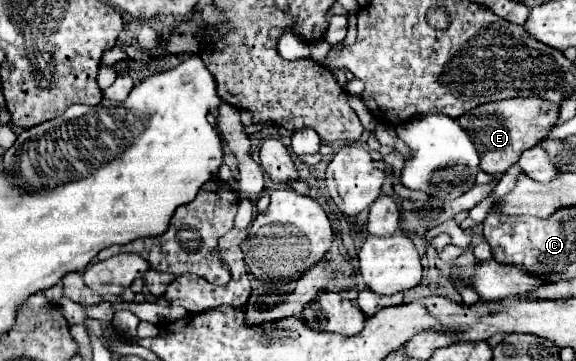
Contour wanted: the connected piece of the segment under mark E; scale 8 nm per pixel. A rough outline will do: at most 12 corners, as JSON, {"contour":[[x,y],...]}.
{"contour":[[530,96],[458,118],[480,168],[504,174],[558,124],[560,106]]}

